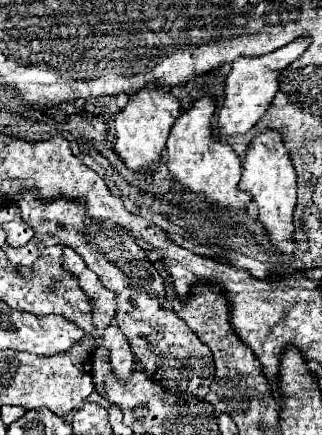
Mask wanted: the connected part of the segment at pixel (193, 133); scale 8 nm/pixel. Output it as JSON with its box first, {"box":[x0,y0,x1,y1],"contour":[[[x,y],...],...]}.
{"box":[166,94,250,210],"contour":[[[206,94],[198,98],[172,126],[168,142],[166,142],[166,166],[170,174],[188,190],[202,196],[206,202],[216,202],[218,206],[232,210],[246,210],[250,196],[238,188],[242,176],[242,162],[234,148],[214,136],[214,96]]]}

